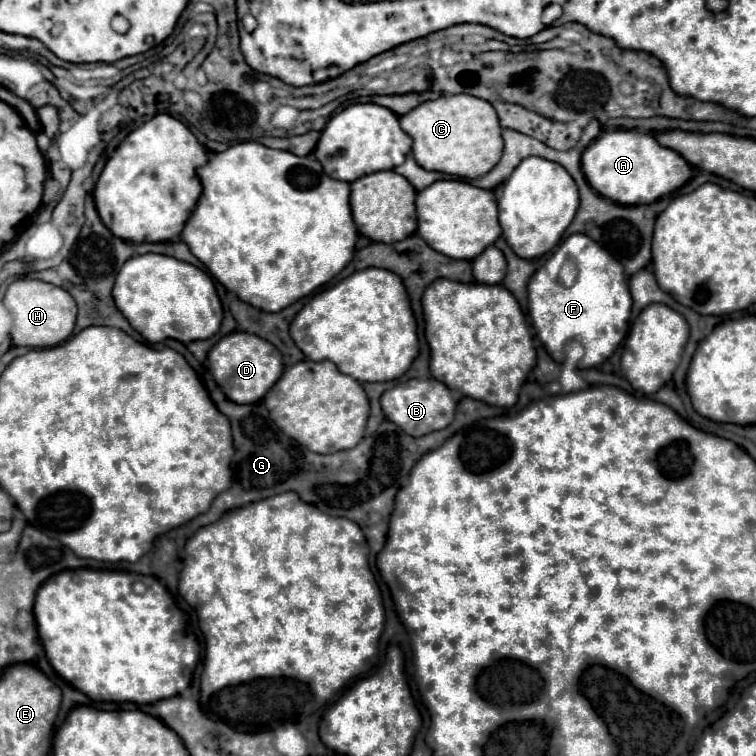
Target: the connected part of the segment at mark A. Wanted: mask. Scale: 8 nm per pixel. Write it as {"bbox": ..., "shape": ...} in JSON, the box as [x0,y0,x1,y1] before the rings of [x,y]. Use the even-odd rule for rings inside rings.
{"bbox":[581,129,691,205],"shape":[[[611,129],[603,131],[581,157],[581,169],[587,183],[605,199],[619,205],[647,205],[673,193],[691,179],[691,165],[675,151],[657,143],[653,135]]]}

